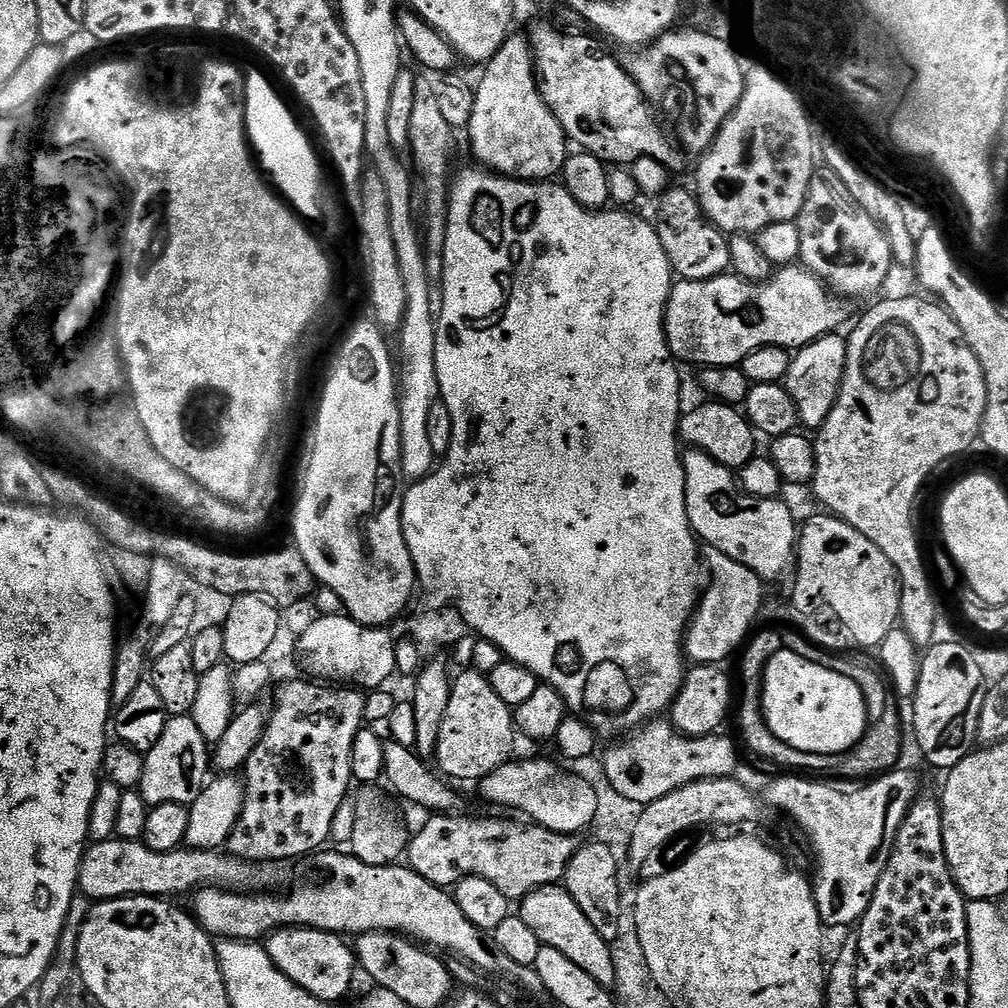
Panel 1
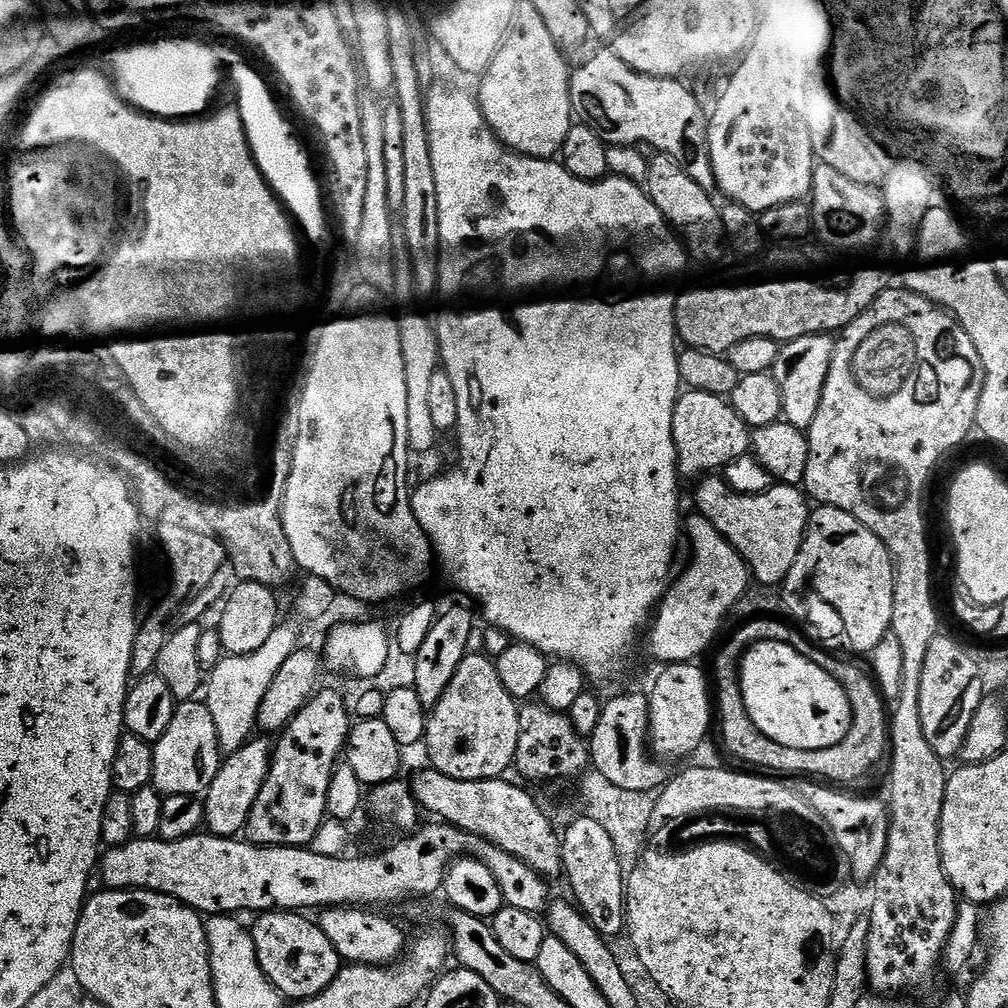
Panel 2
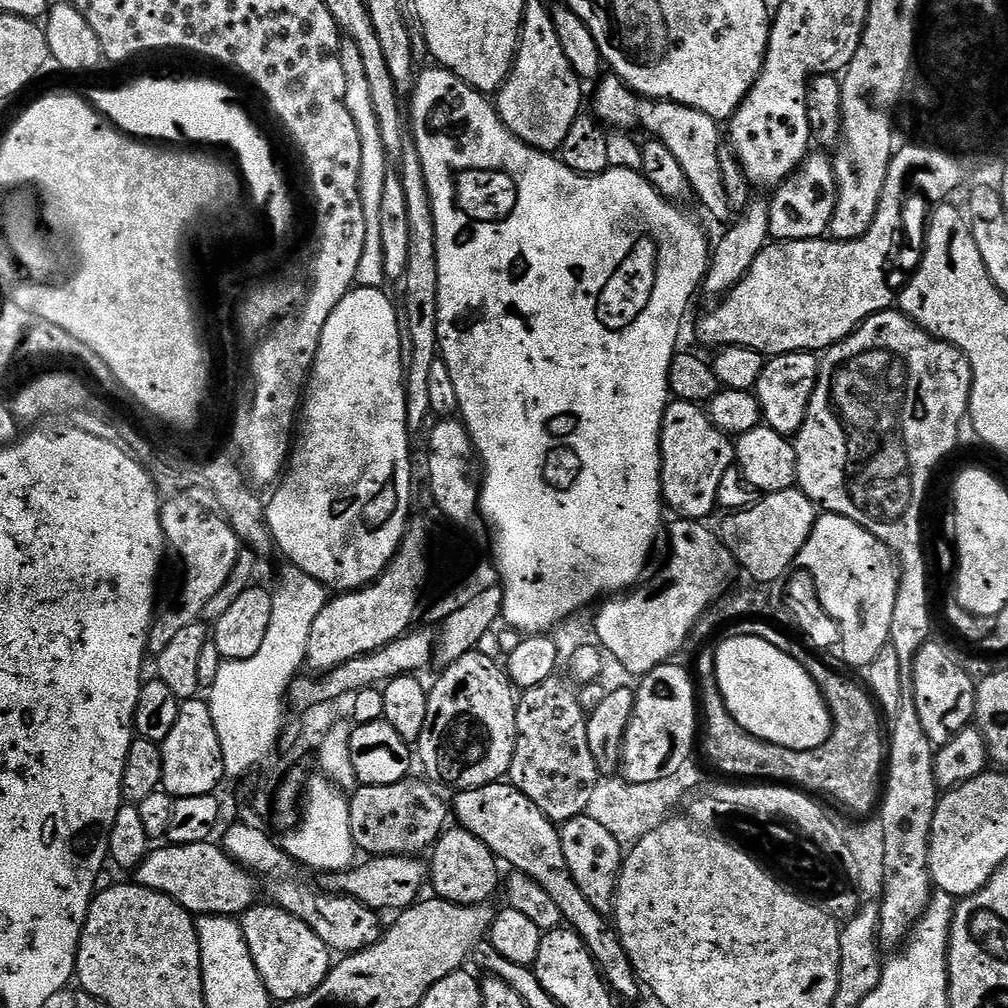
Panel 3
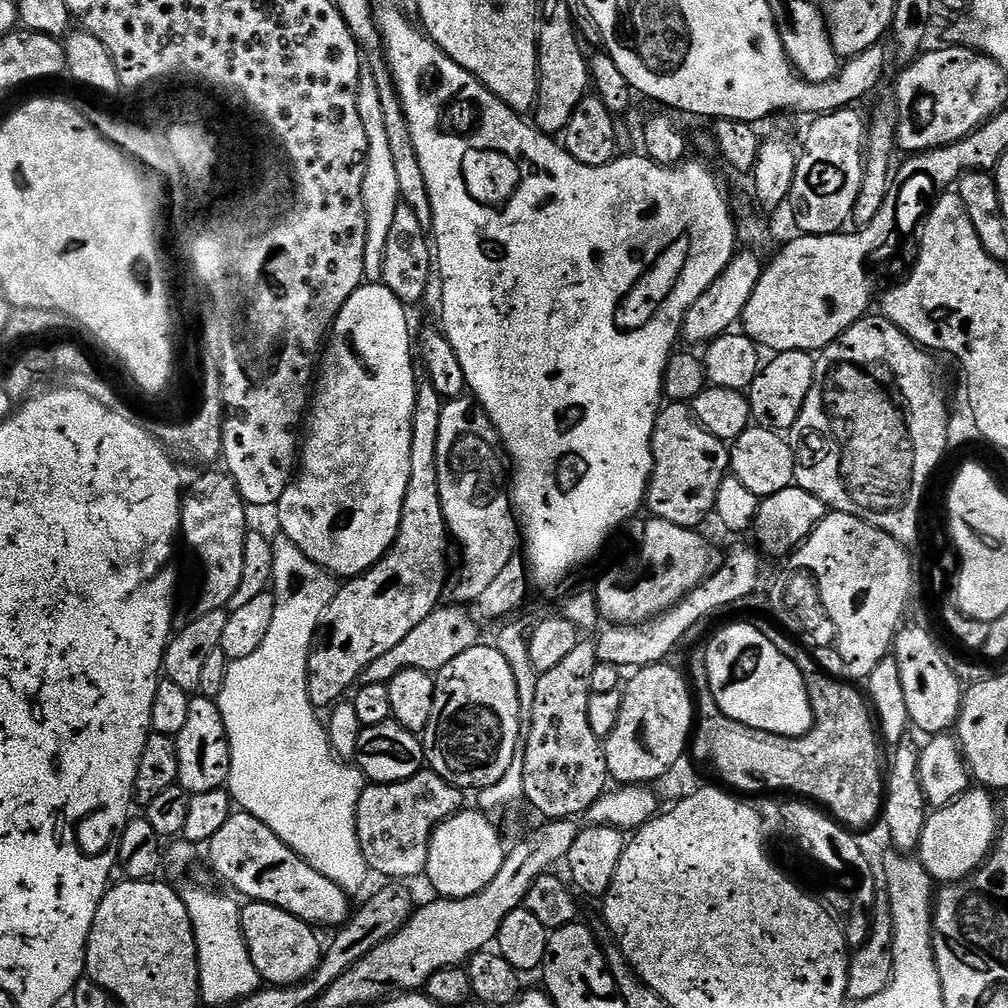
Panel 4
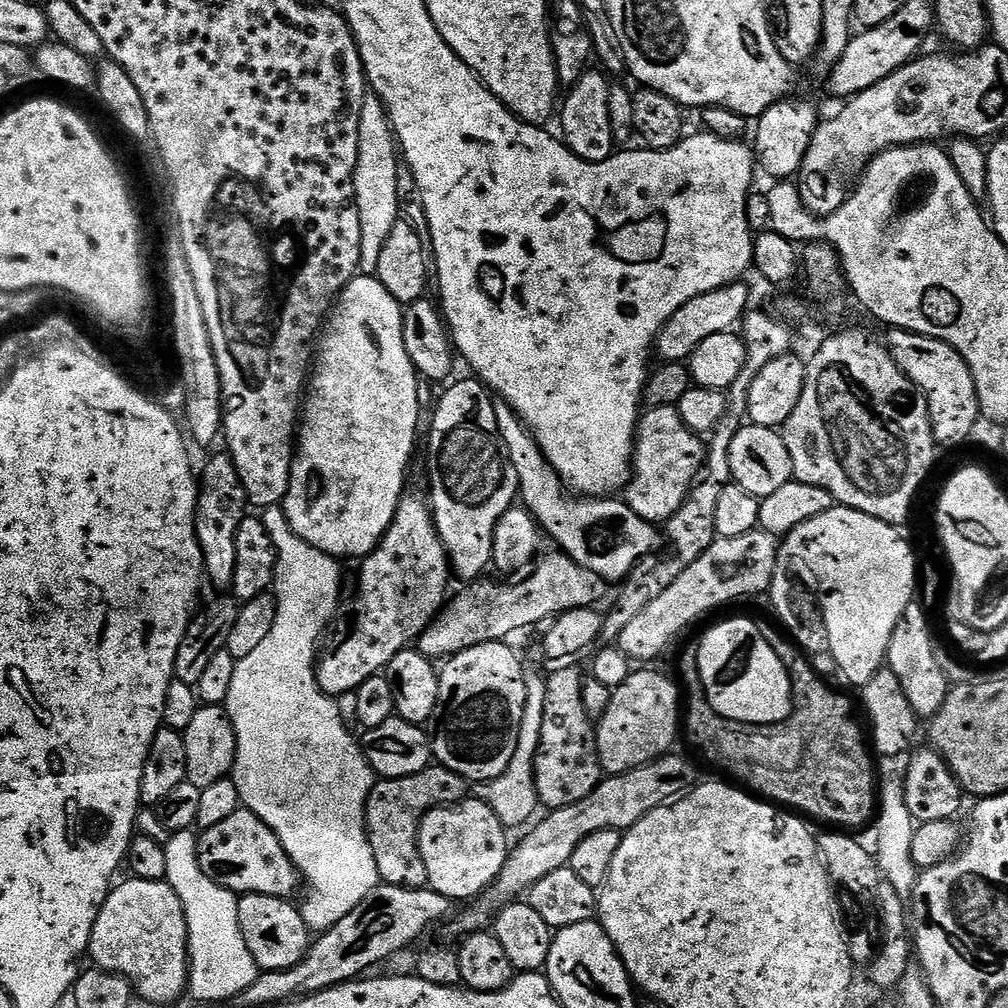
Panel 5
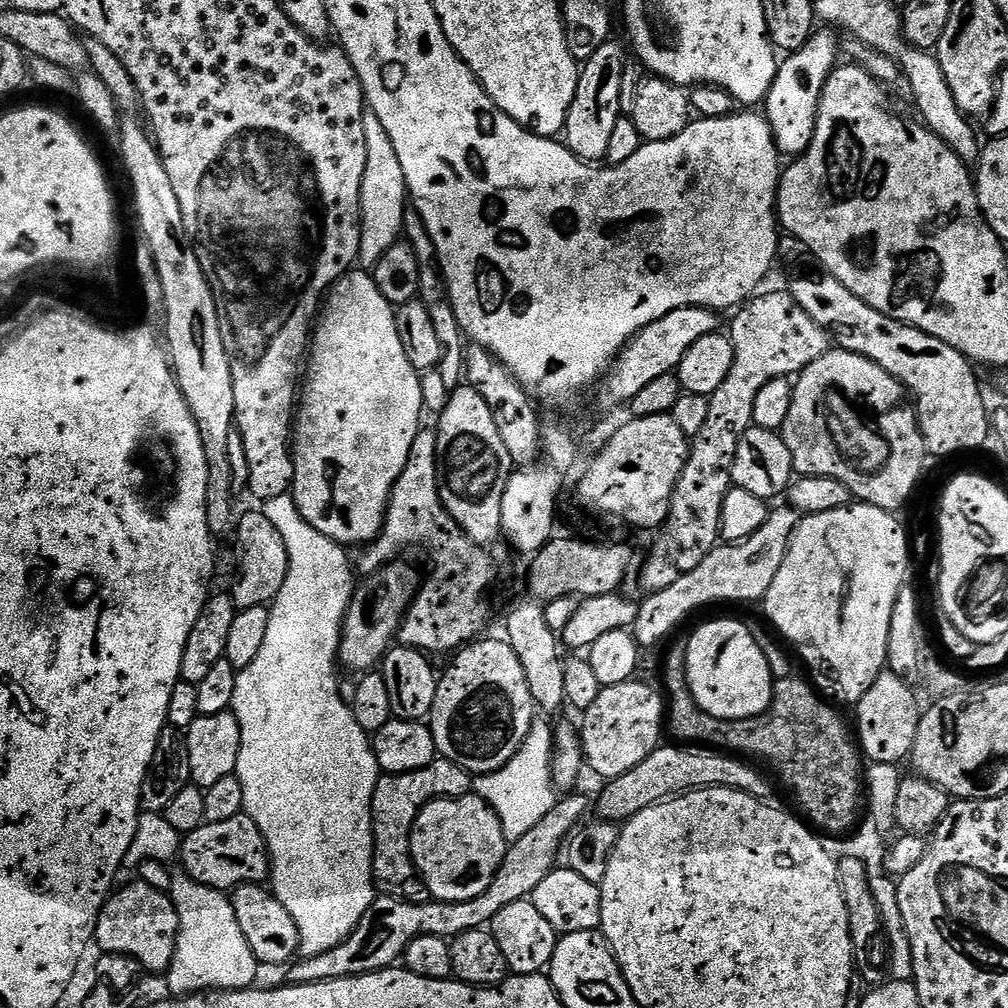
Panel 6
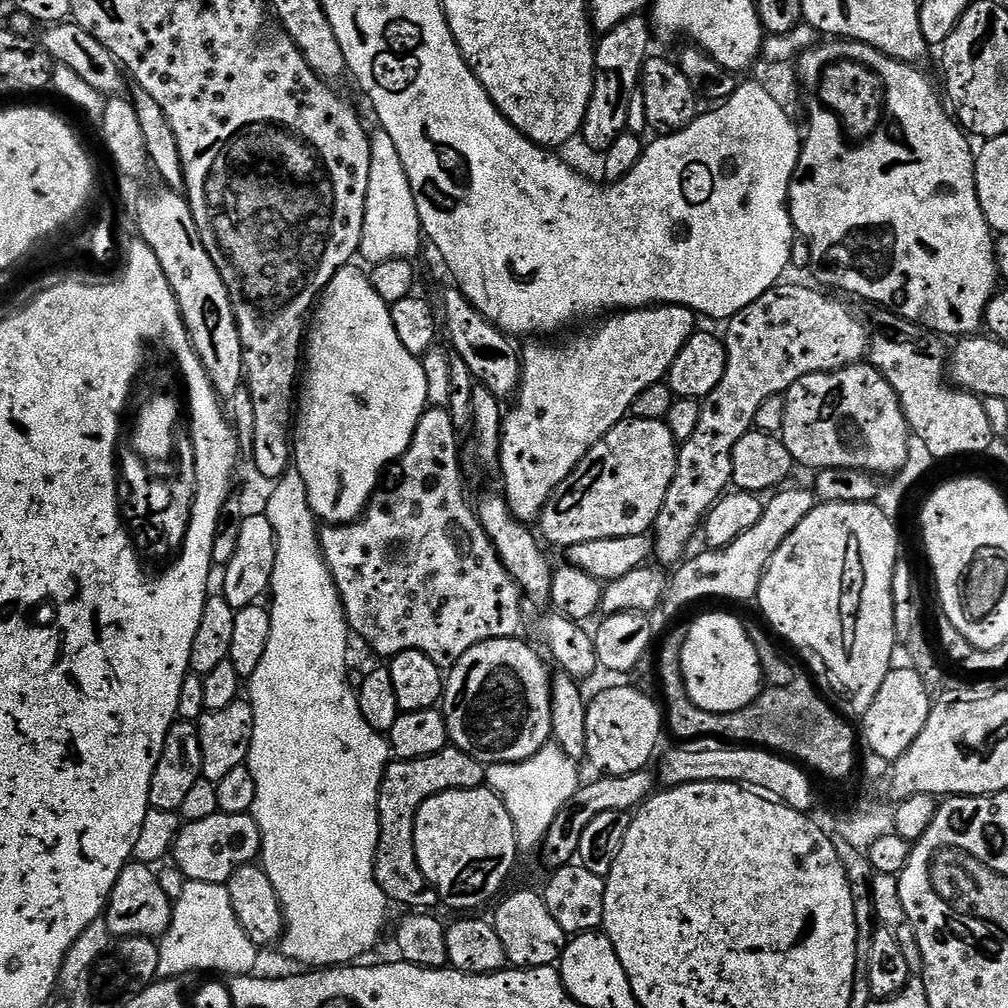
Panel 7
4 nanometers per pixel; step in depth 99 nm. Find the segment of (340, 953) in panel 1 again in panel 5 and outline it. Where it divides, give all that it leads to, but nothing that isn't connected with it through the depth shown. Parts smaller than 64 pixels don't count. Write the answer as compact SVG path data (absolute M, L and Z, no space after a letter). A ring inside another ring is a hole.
M244 894L238 906L238 926L242 926L242 938L246 938L246 950L254 954L254 962L260 972L286 970L294 966L308 952L310 930L302 918L299 907L283 896Z

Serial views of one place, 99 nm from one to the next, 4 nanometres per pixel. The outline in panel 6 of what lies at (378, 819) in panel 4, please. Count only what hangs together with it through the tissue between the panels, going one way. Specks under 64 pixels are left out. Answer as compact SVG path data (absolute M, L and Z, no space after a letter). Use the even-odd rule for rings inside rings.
M443 758L418 770L381 775L372 799L372 874L381 889L400 890L396 888L406 887L417 875L412 863L412 827L420 811L431 800L469 795L473 779L473 773Z

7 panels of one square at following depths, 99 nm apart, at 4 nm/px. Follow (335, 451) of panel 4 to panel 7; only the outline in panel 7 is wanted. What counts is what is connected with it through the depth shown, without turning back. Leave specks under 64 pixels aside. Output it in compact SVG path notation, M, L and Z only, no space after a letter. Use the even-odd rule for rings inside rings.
M355 263L348 264L342 270L338 270L338 274L334 274L334 278L330 278L330 282L324 287L324 291L321 292L320 299L311 313L310 331L306 336L306 371L303 373L302 383L298 388L298 411L294 416L294 471L300 475L302 482L306 482L306 494L312 507L312 513L315 514L317 521L328 526L350 524L364 515L369 500L382 483L386 469L397 463L404 455L414 438L414 430L422 418L424 409L429 407L426 372L421 364L421 357L410 354L410 350L406 350L406 346L402 346L398 333L394 330L390 305L382 298L378 298L369 273L365 269L363 272L362 269L356 267Z

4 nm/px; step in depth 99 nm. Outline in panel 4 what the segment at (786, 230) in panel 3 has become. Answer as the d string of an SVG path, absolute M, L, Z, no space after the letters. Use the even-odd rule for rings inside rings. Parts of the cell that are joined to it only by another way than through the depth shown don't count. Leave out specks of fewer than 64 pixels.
M855 107L840 108L837 112L820 114L808 128L808 137L804 140L796 162L796 173L792 183L790 204L796 207L792 220L796 223L795 231L805 236L825 236L845 231L852 220L852 211L858 202L858 194L864 181L864 157L866 155L866 120L856 113Z

